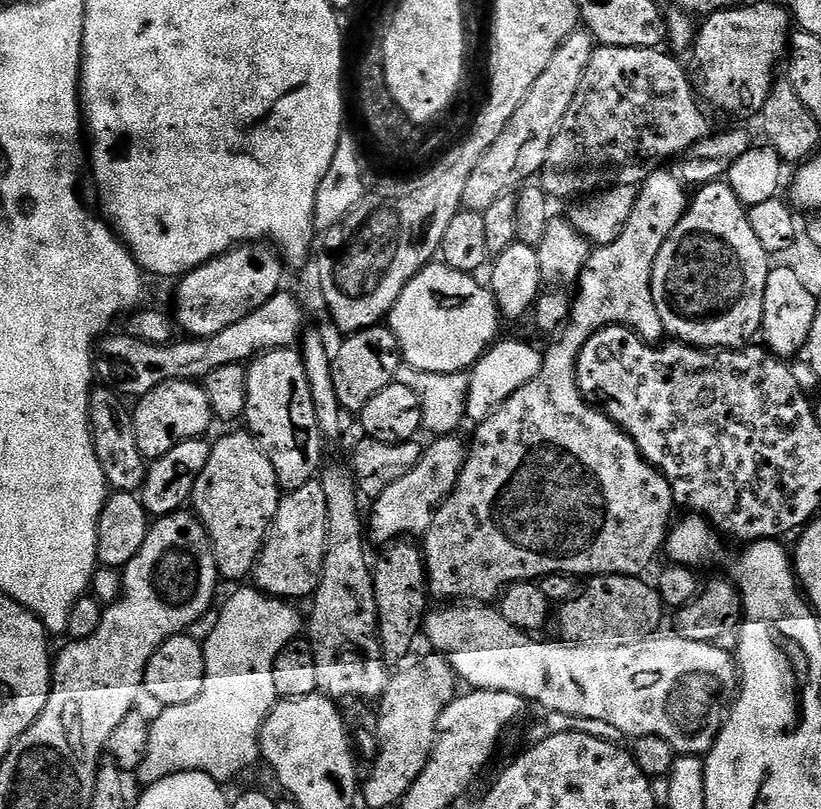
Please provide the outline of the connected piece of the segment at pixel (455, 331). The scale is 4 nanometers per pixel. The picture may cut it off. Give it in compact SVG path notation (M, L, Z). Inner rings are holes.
M443 262L430 263L417 276L410 278L406 290L398 294L398 302L394 302L386 317L387 327L392 329L405 365L418 371L463 373L496 343L501 335L502 317L491 291L485 285L483 288L476 279L475 275L454 270Z

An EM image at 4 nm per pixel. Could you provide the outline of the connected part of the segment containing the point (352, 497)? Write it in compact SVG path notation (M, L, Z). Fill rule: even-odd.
M332 464L326 468L318 476L326 494L326 546L320 580L310 597L312 613L306 616L306 644L314 658L317 689L329 700L375 701L384 695L390 672L380 649L370 560L364 557L366 532L362 527L362 512L360 516L362 500L352 473L345 465L343 468Z

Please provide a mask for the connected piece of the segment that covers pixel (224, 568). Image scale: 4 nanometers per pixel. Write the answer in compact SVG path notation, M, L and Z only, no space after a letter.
M241 430L215 441L210 450L210 458L206 466L202 466L202 474L198 474L198 482L194 482L190 508L198 517L205 531L208 532L208 543L212 545L212 556L216 559L216 570L221 577L228 580L240 580L251 577L252 568L260 552L264 549L264 539L268 536L268 527L278 514L278 506L282 499L282 489L276 480L274 466L270 466L270 458L262 454L251 432Z

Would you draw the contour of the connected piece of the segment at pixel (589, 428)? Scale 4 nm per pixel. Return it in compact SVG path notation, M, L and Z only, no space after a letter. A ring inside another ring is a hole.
M653 170L644 179L644 183L639 185L636 193L636 205L634 210L630 210L630 222L626 222L626 230L622 230L622 234L618 234L618 238L614 238L614 242L593 247L591 254L588 255L586 266L574 288L576 297L573 295L570 300L568 319L563 327L555 333L554 339L556 341L549 348L545 347L543 349L544 361L538 370L538 374L534 374L534 378L530 378L530 382L526 382L526 386L522 386L522 390L514 390L514 394L510 394L510 398L506 398L506 402L502 402L502 406L498 406L498 410L494 410L486 419L475 425L476 433L472 436L472 444L470 440L467 445L464 465L460 467L460 475L456 477L456 487L444 499L443 504L436 509L432 517L432 524L422 537L424 571L428 581L429 593L435 599L437 596L440 602L456 602L461 598L467 598L472 602L492 602L499 597L503 589L507 588L509 584L516 583L517 580L536 582L542 576L558 574L559 572L563 576L573 578L581 578L580 576L584 576L583 578L593 576L640 576L651 566L656 551L659 548L661 551L665 547L670 525L673 523L672 508L674 509L674 501L670 482L654 465L649 464L640 455L636 443L603 410L592 407L581 396L580 388L576 384L576 363L582 346L586 346L589 338L598 330L609 328L612 324L622 324L624 327L638 333L643 340L649 342L660 342L665 339L666 333L662 319L658 316L658 309L652 297L652 271L654 270L654 262L658 258L658 250L662 250L662 246L666 242L666 238L670 238L674 226L678 226L678 222L682 222L682 218L688 213L690 196L689 193L684 192L687 192L685 185L681 184L680 177L672 170L668 170L668 172Z

